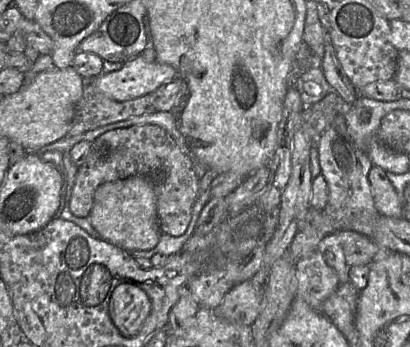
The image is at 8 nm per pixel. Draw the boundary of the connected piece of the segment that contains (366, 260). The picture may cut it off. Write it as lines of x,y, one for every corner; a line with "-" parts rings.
353,231
340,232
340,238
348,266
370,266
375,260
378,245
370,238

